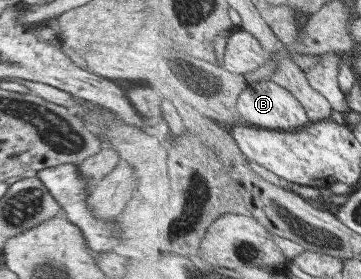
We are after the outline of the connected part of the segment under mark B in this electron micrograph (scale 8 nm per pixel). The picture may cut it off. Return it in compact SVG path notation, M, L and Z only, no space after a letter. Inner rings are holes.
M272 79L248 84L236 102L238 119L245 120L247 124L261 128L271 128L274 130L285 130L286 132L297 131L309 125L309 115L304 110L301 101L291 90L275 83Z

